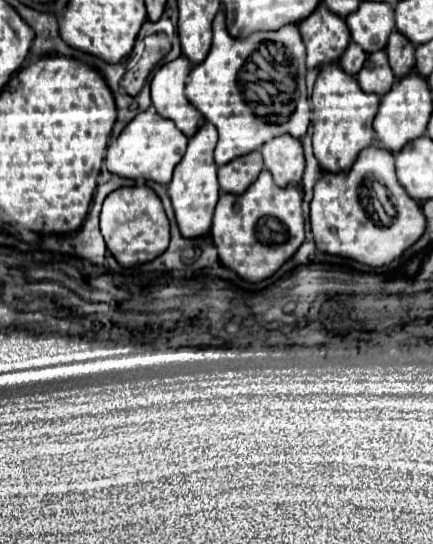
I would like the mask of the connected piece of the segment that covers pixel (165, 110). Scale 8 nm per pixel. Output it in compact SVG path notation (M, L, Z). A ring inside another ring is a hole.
M182 55L162 65L150 81L152 105L156 107L158 115L174 121L186 137L192 137L198 131L198 125L204 121L202 113L194 105L190 105L184 95L184 85L190 69L190 61Z

